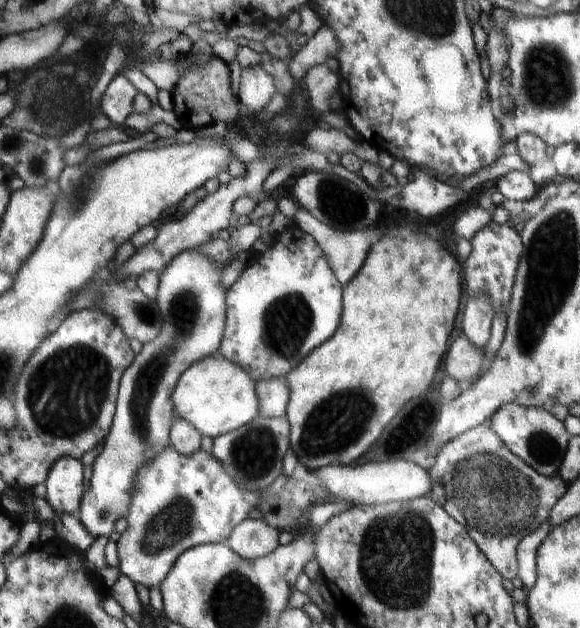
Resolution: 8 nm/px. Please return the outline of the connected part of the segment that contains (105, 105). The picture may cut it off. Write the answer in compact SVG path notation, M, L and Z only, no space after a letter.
M121 73L114 76L101 98L101 109L112 122L111 126L125 124L127 116L132 113L132 100L138 92Z

